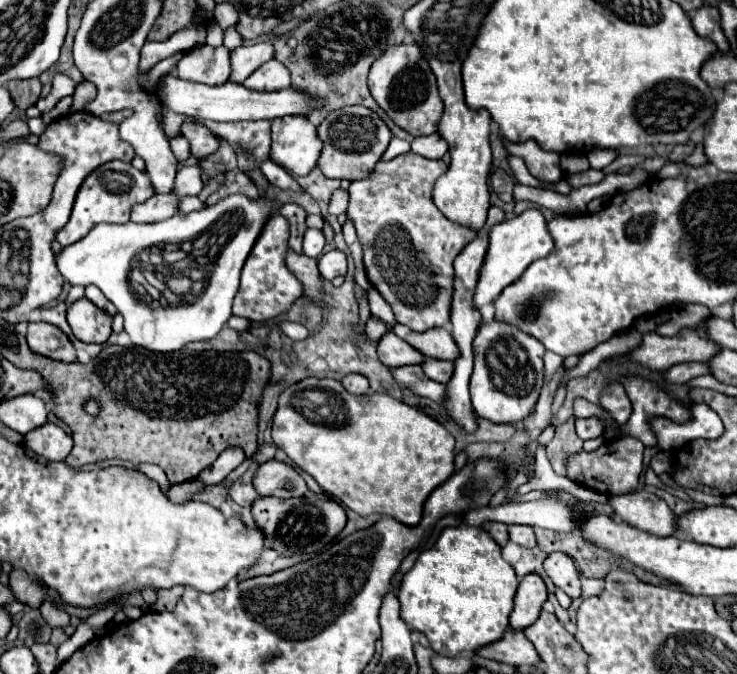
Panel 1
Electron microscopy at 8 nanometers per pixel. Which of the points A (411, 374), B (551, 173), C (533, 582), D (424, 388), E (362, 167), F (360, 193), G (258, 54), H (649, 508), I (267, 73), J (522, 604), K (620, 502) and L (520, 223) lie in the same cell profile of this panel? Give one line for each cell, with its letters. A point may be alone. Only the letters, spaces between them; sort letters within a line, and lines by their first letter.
A D
B
C J
E
F
G
H K
I
L

